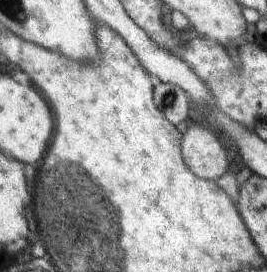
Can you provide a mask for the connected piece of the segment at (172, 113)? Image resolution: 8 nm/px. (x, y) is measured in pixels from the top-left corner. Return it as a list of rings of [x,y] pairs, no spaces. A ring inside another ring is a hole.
[[[155,81],[154,102],[174,126],[192,117],[189,95],[178,85]]]

